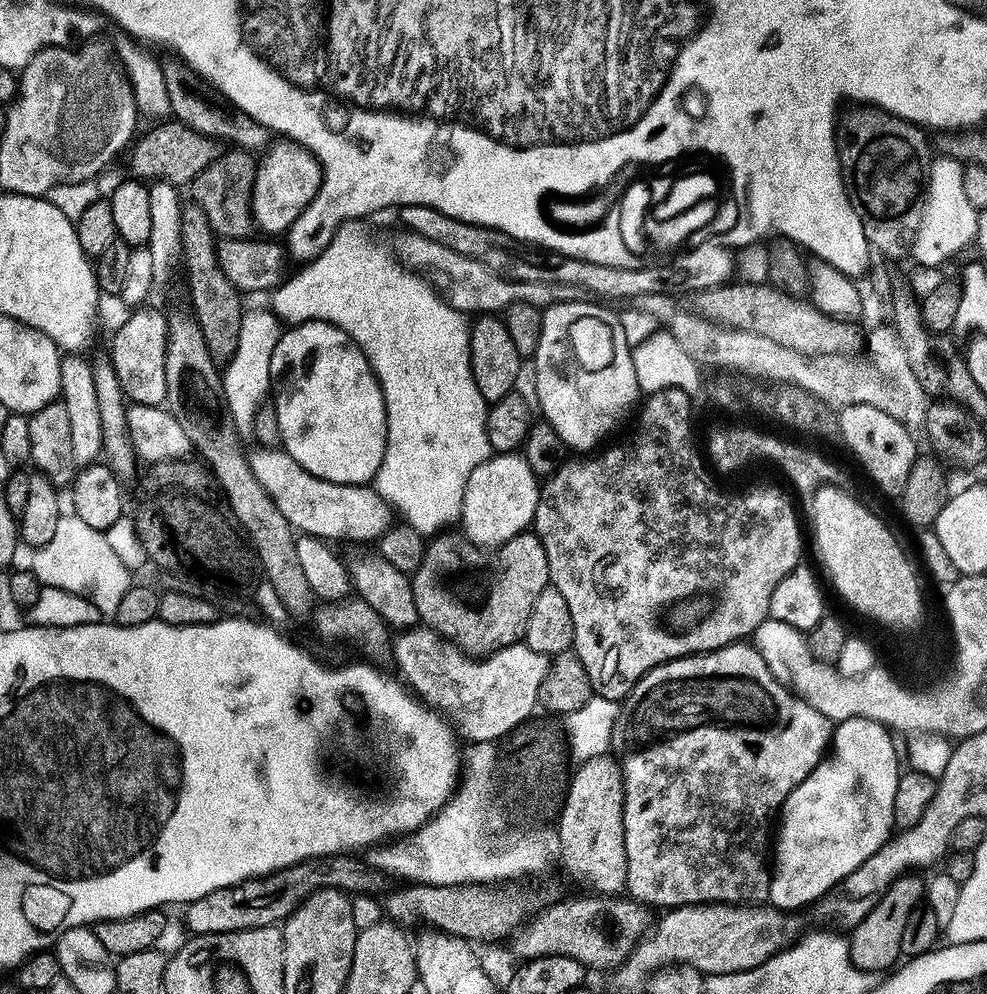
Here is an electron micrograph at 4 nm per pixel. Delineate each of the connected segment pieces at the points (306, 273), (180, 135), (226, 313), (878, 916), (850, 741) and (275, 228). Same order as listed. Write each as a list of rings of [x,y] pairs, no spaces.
[[[355,223],[341,224],[327,250],[317,260],[307,261],[304,268],[296,277],[285,279],[279,288],[271,293],[270,311],[285,325],[304,324],[307,320],[321,320],[327,324],[333,324],[342,329],[350,339],[357,344],[366,354],[370,366],[376,371],[376,377],[380,383],[380,389],[384,395],[386,406],[386,450],[382,458],[382,466],[376,471],[374,487],[377,494],[383,500],[388,501],[397,513],[400,512],[408,527],[418,530],[418,534],[425,538],[431,538],[445,530],[451,529],[461,519],[460,511],[463,508],[463,491],[466,490],[466,482],[470,474],[477,466],[486,463],[493,455],[490,442],[486,438],[486,418],[488,417],[489,405],[478,394],[478,386],[474,386],[472,367],[470,366],[470,354],[468,353],[468,334],[470,320],[463,312],[455,312],[450,305],[441,300],[440,295],[429,286],[428,281],[408,271],[395,255],[387,247],[375,244],[362,229],[356,228]]]
[[[175,118],[152,127],[156,128],[150,129],[144,137],[141,135],[130,148],[132,157],[128,164],[132,167],[131,175],[141,182],[167,182],[188,186],[196,176],[219,159],[222,153],[221,141],[198,134],[198,130],[190,130],[190,126],[181,124]]]
[[[195,206],[185,207],[182,233],[184,245],[181,259],[188,278],[188,292],[192,304],[190,308],[202,330],[208,355],[212,357],[213,364],[222,370],[237,349],[238,332],[241,329],[244,306],[240,302],[242,300],[241,293],[223,273],[221,264],[218,262],[217,243],[213,239],[212,241],[204,241],[204,232],[208,231],[209,226],[203,210]]]
[[[920,874],[900,876],[880,895],[870,914],[866,914],[866,918],[862,918],[847,937],[850,958],[858,971],[877,974],[888,967],[891,969],[901,959],[902,929],[906,926],[906,918],[910,918],[910,910],[917,908],[925,896],[926,880]]]
[[[850,718],[835,725],[831,752],[822,764],[825,780],[813,779],[800,784],[784,799],[778,813],[778,831],[774,836],[774,871],[768,884],[771,907],[781,908],[783,912],[807,909],[820,897],[827,896],[854,870],[858,870],[858,866],[862,866],[862,862],[866,862],[866,858],[870,858],[870,854],[878,851],[890,838],[894,828],[894,790],[902,775],[892,739],[893,733],[873,720]]]
[[[287,138],[277,141],[277,144],[276,141],[269,143],[259,157],[252,190],[252,219],[255,227],[261,228],[264,234],[287,233],[290,225],[307,210],[324,180],[324,172],[315,154]]]

